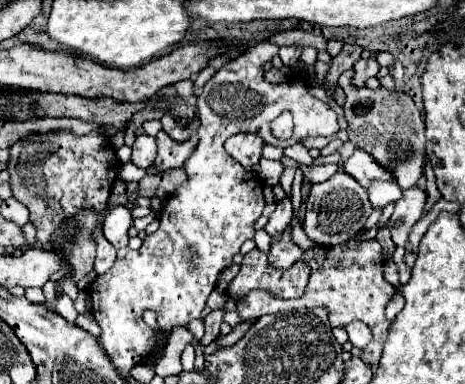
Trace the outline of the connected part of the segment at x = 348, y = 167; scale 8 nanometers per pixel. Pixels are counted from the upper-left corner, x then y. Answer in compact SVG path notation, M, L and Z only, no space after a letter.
M356 148L354 154L342 164L342 172L350 174L364 188L370 188L372 180L394 180L394 176L388 176L384 166L376 164L376 160L360 148Z

